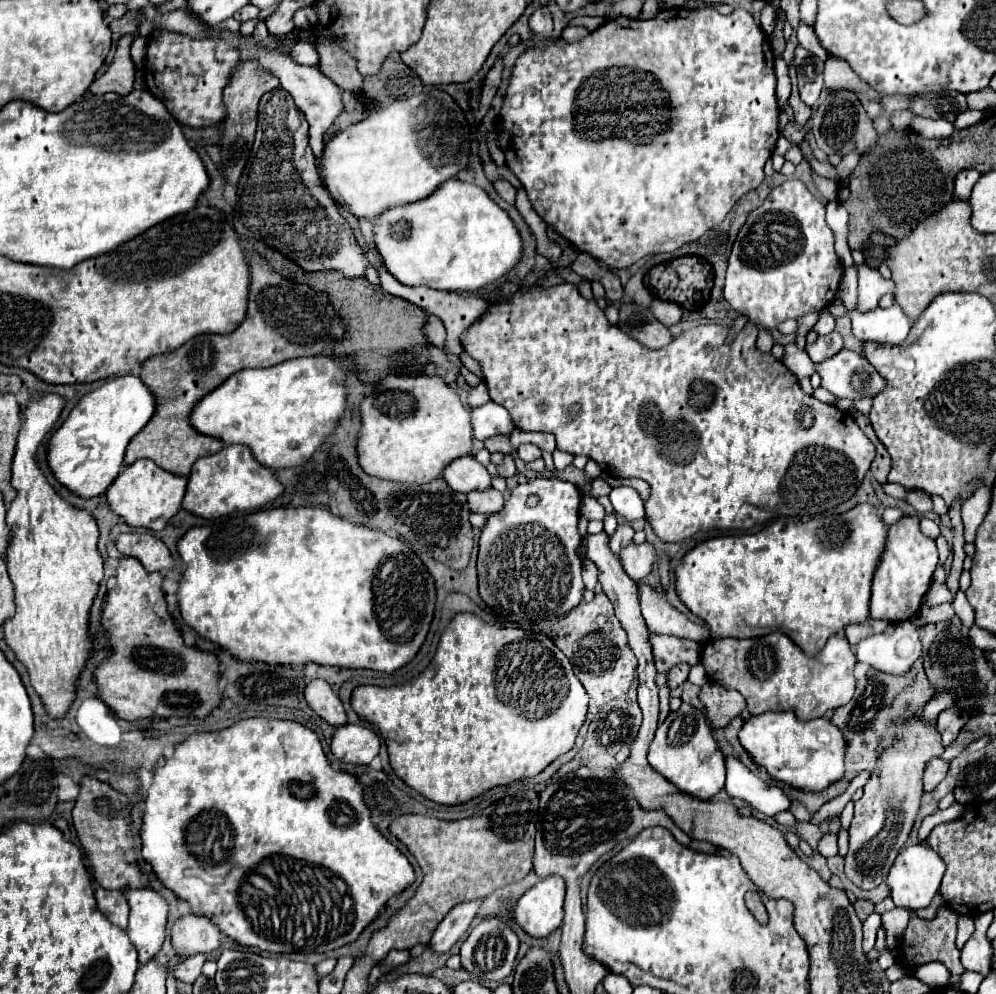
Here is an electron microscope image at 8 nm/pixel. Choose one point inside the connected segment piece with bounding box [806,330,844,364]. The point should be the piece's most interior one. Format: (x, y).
(825, 347)

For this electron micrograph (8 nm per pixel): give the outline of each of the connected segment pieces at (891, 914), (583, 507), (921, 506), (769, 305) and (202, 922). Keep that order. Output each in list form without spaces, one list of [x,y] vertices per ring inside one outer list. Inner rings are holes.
[[[892,908],[882,914],[882,928],[886,930],[886,944],[894,948],[902,936],[902,930],[906,930],[910,912],[906,908]]]
[[[584,496],[580,504],[580,516],[586,520],[604,520],[606,512],[592,496]]]
[[[914,490],[914,492],[910,492],[908,494],[908,498],[906,498],[918,512],[922,512],[922,514],[926,514],[926,512],[930,512],[932,510],[932,500],[930,500],[930,496],[926,494],[926,492],[920,492],[920,490]]]
[[[786,180],[784,184],[776,186],[764,204],[748,214],[748,220],[732,246],[724,286],[724,300],[736,312],[746,316],[748,322],[772,332],[778,330],[784,320],[798,320],[806,314],[820,312],[836,300],[838,284],[842,278],[842,262],[834,252],[834,234],[828,228],[824,214],[824,202],[818,200],[800,180]]]
[[[186,914],[180,916],[172,926],[172,946],[180,960],[194,954],[208,954],[220,946],[222,932],[208,918]]]

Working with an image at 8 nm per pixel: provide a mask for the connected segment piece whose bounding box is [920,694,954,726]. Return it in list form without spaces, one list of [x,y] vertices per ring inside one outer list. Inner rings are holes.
[[[942,694],[942,696],[932,698],[932,700],[924,706],[924,710],[922,710],[922,714],[920,714],[920,720],[922,720],[924,724],[934,726],[934,724],[936,724],[938,714],[940,714],[942,710],[946,710],[952,702],[954,702],[954,698],[952,698],[950,694]]]

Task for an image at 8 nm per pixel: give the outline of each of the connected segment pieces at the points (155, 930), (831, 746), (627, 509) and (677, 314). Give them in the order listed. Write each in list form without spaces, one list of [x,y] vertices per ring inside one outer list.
[[[126,888],[124,896],[130,904],[126,932],[138,950],[140,962],[148,962],[166,938],[168,904],[152,888]]]
[[[768,712],[750,716],[740,734],[740,744],[766,772],[798,790],[826,790],[844,776],[846,742],[842,732],[826,718],[800,722],[792,712]]]
[[[628,486],[612,488],[608,498],[610,498],[612,506],[614,506],[614,512],[620,518],[624,518],[628,522],[644,518],[644,502],[642,502],[640,494],[634,488],[628,488]]]
[[[654,300],[652,304],[652,312],[658,320],[662,320],[664,326],[676,324],[682,318],[682,308],[678,304],[672,302],[662,302],[662,300]]]

